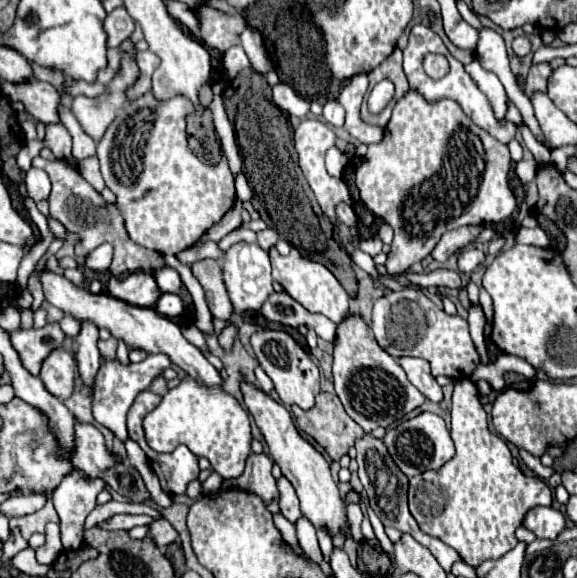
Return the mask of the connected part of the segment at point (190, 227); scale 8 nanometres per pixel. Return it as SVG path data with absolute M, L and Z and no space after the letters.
M152 93L142 95L134 103L126 103L108 131L104 133L102 141L98 143L98 159L100 169L106 185L116 193L116 205L122 209L124 225L130 235L130 239L142 247L154 249L162 255L166 253L180 253L184 249L190 249L204 231L208 231L220 217L234 205L234 179L228 169L228 163L222 155L222 161L216 165L210 165L196 157L188 149L188 137L186 137L186 113L194 109L190 101L184 97L172 97L170 101L158 101Z

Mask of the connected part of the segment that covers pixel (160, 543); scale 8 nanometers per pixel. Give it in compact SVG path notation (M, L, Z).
M160 517L160 519L154 519L154 521L148 525L146 537L152 539L158 549L162 549L162 547L174 543L174 541L178 539L178 533L176 533L176 529L174 529L164 517Z

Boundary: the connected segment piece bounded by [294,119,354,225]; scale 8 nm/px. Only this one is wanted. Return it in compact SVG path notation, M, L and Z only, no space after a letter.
M302 119L302 123L298 125L298 129L294 131L294 145L296 145L296 151L298 151L298 161L300 161L300 167L302 167L302 173L310 185L310 189L314 191L322 211L326 213L326 217L336 225L338 223L338 217L336 217L336 205L338 203L348 203L348 205L354 205L354 199L352 199L352 193L350 193L350 187L342 181L342 179L334 179L328 175L326 171L326 165L324 165L324 157L326 157L326 151L330 147L336 145L336 133L330 125L326 125L324 121L320 119Z

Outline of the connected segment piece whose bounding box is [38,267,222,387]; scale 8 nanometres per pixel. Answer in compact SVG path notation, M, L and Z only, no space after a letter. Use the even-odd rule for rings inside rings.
M48 267L38 273L38 279L42 283L42 291L46 295L46 301L54 307L62 309L64 313L72 315L78 321L94 321L100 329L106 327L116 339L122 339L130 349L144 349L146 353L166 353L174 365L182 367L192 379L196 379L200 385L206 387L220 387L222 377L218 369L202 355L198 347L186 341L186 337L180 333L180 327L172 323L170 319L162 317L156 309L138 309L136 305L126 305L124 301L118 301L106 293L90 293L84 287L74 285L64 275L58 275L50 271Z

